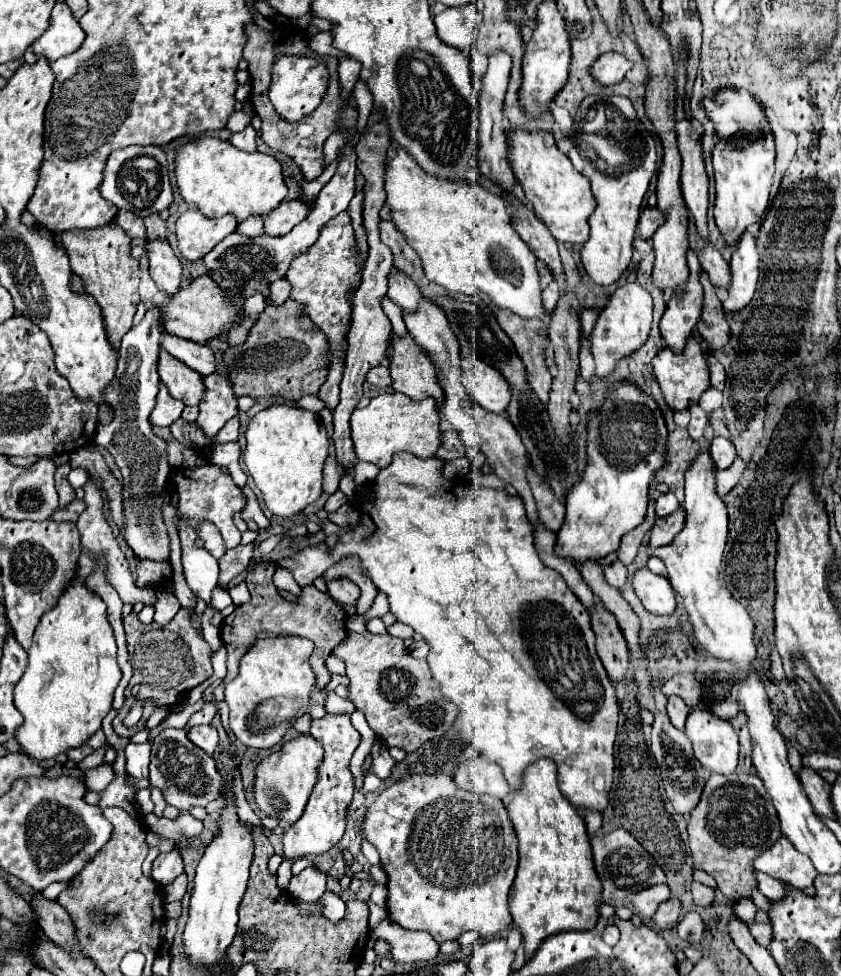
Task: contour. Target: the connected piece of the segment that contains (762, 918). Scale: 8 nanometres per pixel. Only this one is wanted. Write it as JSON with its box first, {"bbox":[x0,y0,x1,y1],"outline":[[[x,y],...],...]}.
{"bbox":[747,909,771,947],"outline":[[[757,909],[755,919],[747,927],[749,927],[751,935],[759,941],[759,945],[769,947],[769,941],[771,941],[771,923],[769,923],[769,917],[767,917],[765,911]]]}

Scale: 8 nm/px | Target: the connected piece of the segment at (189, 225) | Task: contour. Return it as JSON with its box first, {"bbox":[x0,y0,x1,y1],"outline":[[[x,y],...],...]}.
{"bbox":[175,209,237,261],"outline":[[[191,209],[177,219],[175,233],[179,241],[179,251],[187,261],[199,261],[235,229],[237,219],[233,215],[209,219],[197,213],[197,209]]]}

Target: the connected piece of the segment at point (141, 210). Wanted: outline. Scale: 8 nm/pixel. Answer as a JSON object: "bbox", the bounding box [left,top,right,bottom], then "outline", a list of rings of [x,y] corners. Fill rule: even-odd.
{"bbox":[101,145,173,217],"outline":[[[129,145],[125,149],[113,151],[107,159],[105,177],[103,177],[103,183],[101,183],[101,195],[107,201],[111,201],[117,209],[127,209],[131,213],[137,213],[139,217],[147,217],[151,213],[159,213],[163,209],[169,209],[169,205],[173,203],[173,189],[171,189],[171,183],[169,183],[169,177],[167,177],[167,155],[165,155],[165,151],[157,145],[153,145],[153,147]],[[141,155],[153,157],[161,165],[161,185],[145,185],[141,181],[141,177],[135,179],[135,173],[131,173],[129,167],[131,167],[131,161],[135,157],[141,157]]]}

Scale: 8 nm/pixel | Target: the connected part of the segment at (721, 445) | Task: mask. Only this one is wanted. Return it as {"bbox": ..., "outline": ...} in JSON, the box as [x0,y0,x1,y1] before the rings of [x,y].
{"bbox":[709,437,735,469],"outline":[[[713,437],[711,447],[709,447],[709,455],[713,459],[715,469],[727,469],[735,459],[735,447],[725,437]]]}

